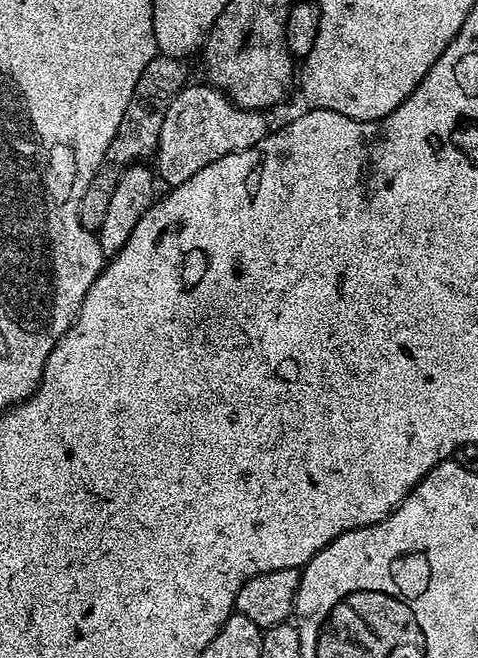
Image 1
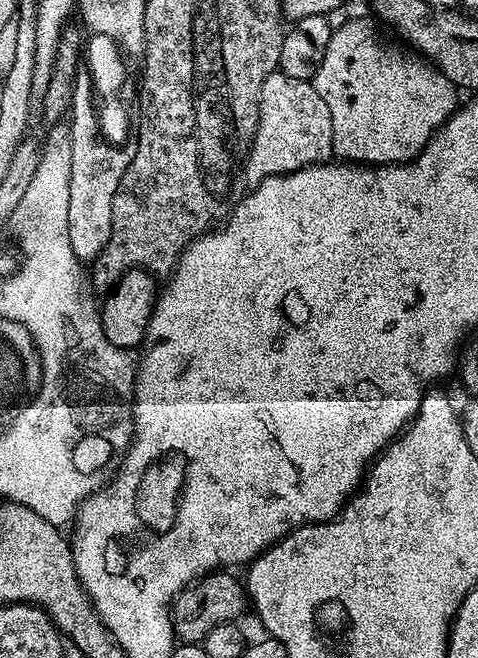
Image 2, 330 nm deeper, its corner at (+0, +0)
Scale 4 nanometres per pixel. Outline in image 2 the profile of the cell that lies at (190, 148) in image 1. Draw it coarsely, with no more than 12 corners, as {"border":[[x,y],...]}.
{"border":[[275,71],[242,160],[249,189],[331,161],[312,80]]}

